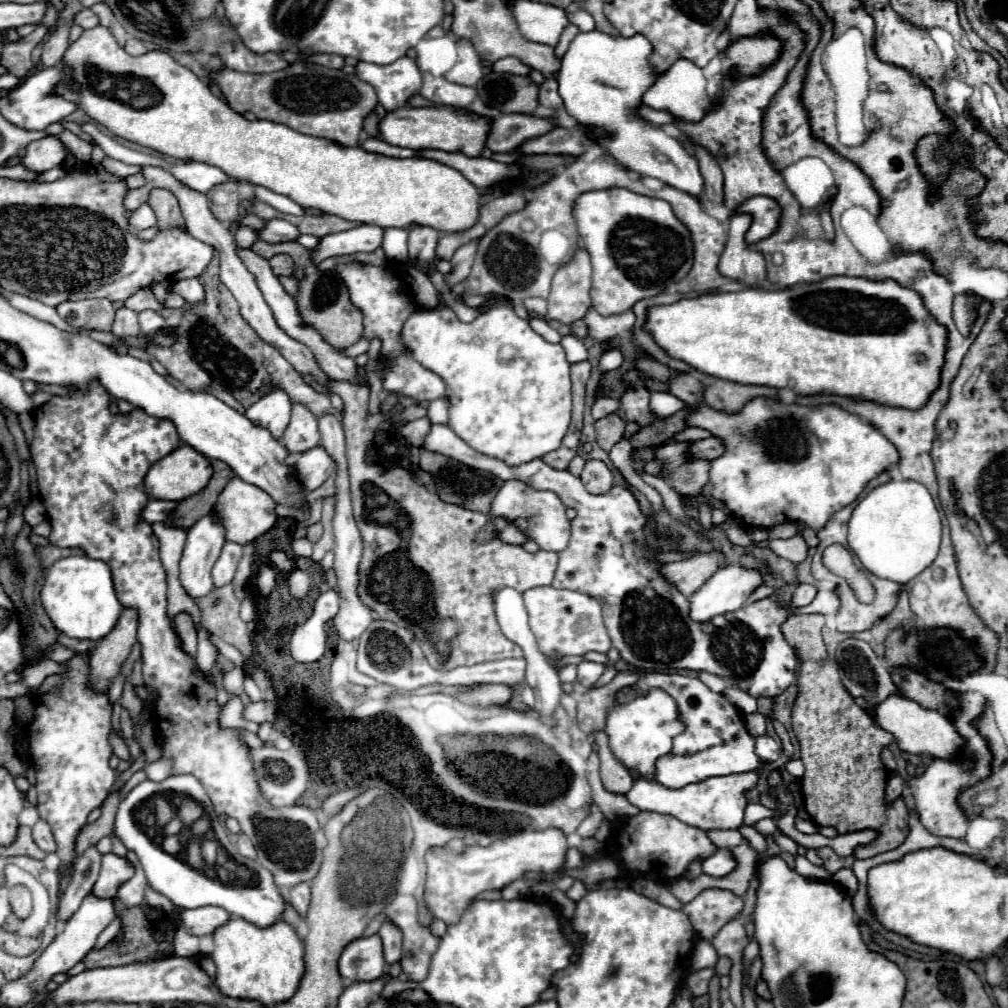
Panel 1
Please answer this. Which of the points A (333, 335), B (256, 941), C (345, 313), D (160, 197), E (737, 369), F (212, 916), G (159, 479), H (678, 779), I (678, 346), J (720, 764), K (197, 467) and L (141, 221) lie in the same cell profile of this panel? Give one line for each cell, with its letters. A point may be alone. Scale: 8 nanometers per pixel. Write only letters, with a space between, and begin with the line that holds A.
A C
B
D
E I
F
G K
H J
L

